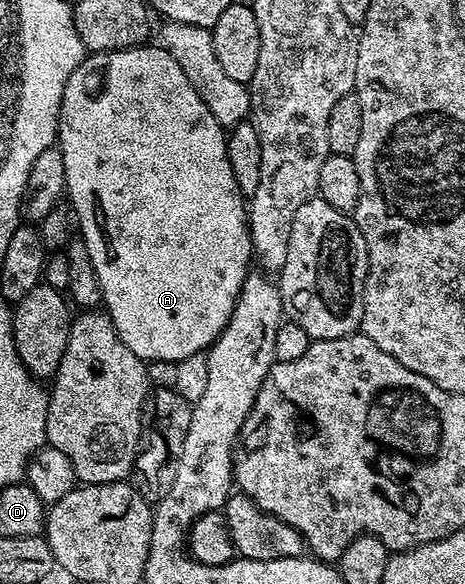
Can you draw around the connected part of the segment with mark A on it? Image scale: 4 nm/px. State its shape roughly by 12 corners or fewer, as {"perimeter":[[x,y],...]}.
{"perimeter":[[161,44],[90,53],[56,147],[141,361],[252,271],[227,130]]}

